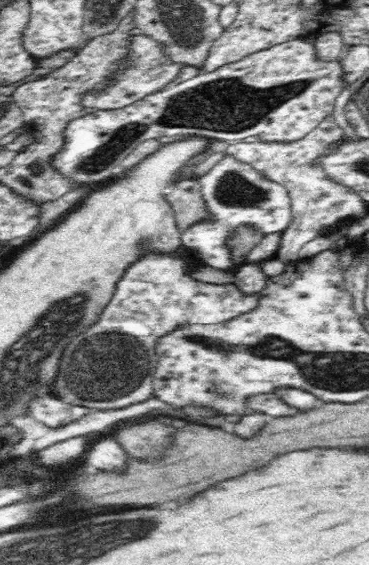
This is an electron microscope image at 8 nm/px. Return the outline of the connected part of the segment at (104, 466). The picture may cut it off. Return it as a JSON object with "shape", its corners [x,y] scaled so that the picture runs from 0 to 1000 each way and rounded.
{"shape":[[[304,772],[260,779],[233,800],[222,821],[249,825],[276,835],[341,835],[347,804],[331,796],[331,786]]]}

